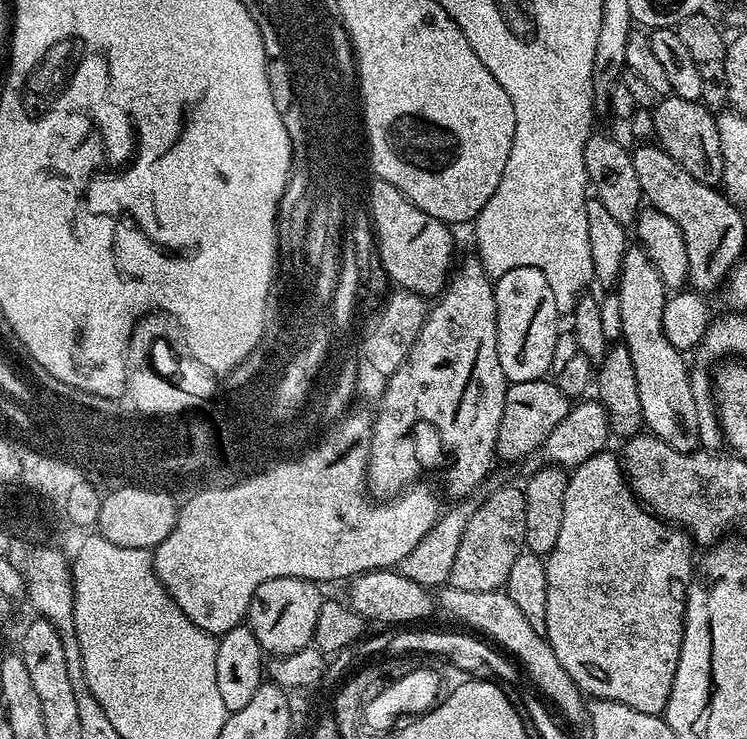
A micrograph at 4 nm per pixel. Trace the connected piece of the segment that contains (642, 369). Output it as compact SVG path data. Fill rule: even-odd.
M629 246L625 251L619 286L616 296L622 312L622 342L630 350L630 358L634 361L634 378L638 378L638 402L642 402L642 418L647 431L674 450L697 451L701 443L690 364L684 361L685 353L670 346L666 338L662 316L669 293L662 282L662 274L658 274L654 262L642 246Z

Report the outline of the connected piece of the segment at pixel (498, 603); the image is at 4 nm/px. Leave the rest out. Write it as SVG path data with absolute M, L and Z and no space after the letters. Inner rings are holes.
M445 586L438 596L438 604L445 608L456 620L469 624L469 629L481 628L483 635L489 641L495 642L513 661L518 662L519 667L541 688L543 695L549 701L553 700L570 719L576 720L585 715L586 700L570 674L558 662L554 650L548 645L547 639L537 630L534 630L526 620L526 616L518 610L514 602L510 600L504 590L491 592L490 590L458 590L451 586Z

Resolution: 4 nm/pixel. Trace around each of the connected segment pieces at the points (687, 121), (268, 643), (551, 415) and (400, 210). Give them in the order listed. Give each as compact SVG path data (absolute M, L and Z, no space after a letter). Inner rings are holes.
M671 94L659 100L651 111L654 136L659 147L670 154L670 158L674 158L674 162L678 162L686 174L698 178L698 182L719 185L724 178L724 159L714 113L699 100L687 100Z
M270 578L263 580L254 590L246 617L247 627L260 644L260 651L269 657L289 656L312 644L314 626L318 622L318 610L322 595L310 580L290 578Z
M541 378L530 382L509 383L506 390L506 406L498 430L497 457L523 461L543 446L544 439L566 418L570 398L562 394L555 381Z
M390 182L375 187L372 205L380 261L389 281L406 292L416 292L425 298L439 297L447 289L457 259L456 244L452 241L453 229L438 218L430 218L430 214L418 210L418 206L411 204L397 188L390 186Z

